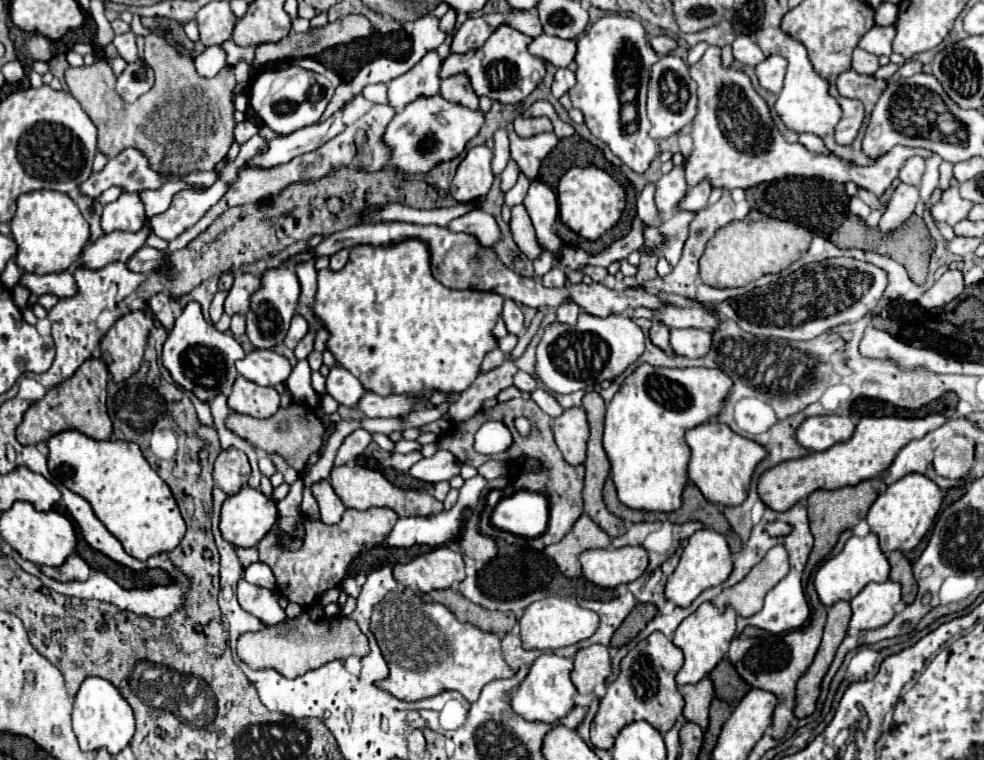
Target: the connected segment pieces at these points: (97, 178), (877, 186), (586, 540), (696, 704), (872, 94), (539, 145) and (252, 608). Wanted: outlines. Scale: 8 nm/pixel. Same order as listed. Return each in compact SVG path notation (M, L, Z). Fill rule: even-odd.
M126 149L118 157L108 159L106 167L100 173L92 173L88 181L80 185L80 193L98 199L108 187L116 185L126 191L140 189L158 189L166 179L148 167L148 159L136 151Z
M709 47L702 57L702 63L690 67L692 79L698 83L698 115L692 123L690 137L694 141L694 151L686 165L686 183L690 187L698 185L704 177L712 181L712 187L728 187L728 189L748 189L752 185L784 179L784 177L804 177L804 179L824 179L836 183L852 181L858 189L870 191L876 197L884 195L894 175L890 175L890 167L886 171L884 159L876 159L872 165L852 165L846 159L836 155L820 155L812 153L800 143L788 143L772 123L766 101L754 91L750 79L730 67L722 67L720 47ZM710 59L710 61L704 61ZM760 119L760 125L756 125Z
M582 513L574 523L574 527L570 529L570 533L562 541L548 545L544 553L558 565L558 569L566 577L580 577L578 555L586 549L594 549L594 547L602 549L608 545L610 545L610 537L592 519L588 519L588 515Z
M704 677L704 679L700 679L700 683L678 687L678 691L684 697L682 715L688 721L706 729L708 727L708 707L710 707L710 701L714 697L712 681L708 677Z
M852 69L838 77L838 93L842 97L852 97L852 99L862 101L866 107L866 115L870 115L872 107L876 105L878 97L882 95L884 87L886 87L886 81L868 77L868 75L858 75Z
M508 127L506 131L510 137L510 159L516 161L520 171L524 171L530 179L536 179L542 159L558 145L560 139L556 137L556 133L544 133L522 139L514 133L512 127Z
M240 579L240 583L238 583L238 601L248 613L258 617L266 625L276 625L286 619L284 611L278 609L276 593L272 593L264 587L252 585L244 579Z

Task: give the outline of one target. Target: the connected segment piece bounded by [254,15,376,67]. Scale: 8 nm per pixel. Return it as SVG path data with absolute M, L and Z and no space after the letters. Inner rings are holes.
M344 15L340 19L336 19L334 23L328 23L324 27L316 27L316 29L308 29L306 33L290 33L288 37L280 39L278 43L264 43L256 47L256 59L254 59L254 67L262 67L266 63L272 61L286 61L286 59L304 59L304 57L314 57L316 53L340 45L340 43L350 43L352 39L360 39L360 37L368 37L376 33L376 27L364 17L364 15Z

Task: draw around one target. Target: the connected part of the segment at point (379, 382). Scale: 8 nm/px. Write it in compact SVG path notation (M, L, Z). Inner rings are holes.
M408 239L404 243L396 243L396 245L388 245L388 247L370 247L370 245L360 245L360 247L352 247L350 249L350 259L346 263L346 267L342 271L330 271L330 269L322 269L318 271L318 291L314 297L314 315L320 321L320 325L330 333L328 337L328 351L332 351L332 355L336 357L336 361L346 367L352 375L356 375L360 379L360 383L368 389L374 391L378 395L404 395L404 393L414 393L414 395L424 395L426 399L438 391L438 393L452 393L452 395L460 395L462 391L466 391L470 387L470 383L476 379L478 371L480 371L480 363L484 359L484 355L492 349L498 347L498 339L492 335L492 329L496 325L496 319L500 317L502 311L502 303L504 299L500 295L490 295L490 293L476 293L476 291L452 291L446 289L442 283L438 283L432 273L430 273L430 253L426 243L418 241L418 239Z

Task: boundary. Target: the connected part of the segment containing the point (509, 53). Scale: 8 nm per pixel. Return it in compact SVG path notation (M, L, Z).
M502 25L488 37L488 41L480 49L474 49L462 55L450 55L440 69L440 77L446 79L450 75L464 71L470 77L472 89L476 95L488 95L490 99L496 99L500 103L510 103L510 105L520 103L544 79L544 61L528 53L530 41L532 39L522 35L520 31L508 25Z

